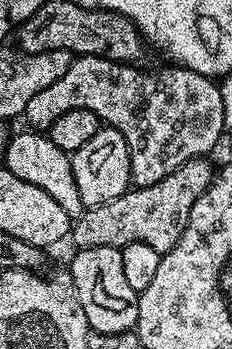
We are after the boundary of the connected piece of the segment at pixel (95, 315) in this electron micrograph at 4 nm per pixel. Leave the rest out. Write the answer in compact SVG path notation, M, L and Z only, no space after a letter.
M87 247L74 252L73 262L69 265L68 276L73 282L79 303L83 307L83 315L87 315L89 328L94 333L128 333L136 330L139 319L139 295L127 283L123 272L123 255L115 247Z

